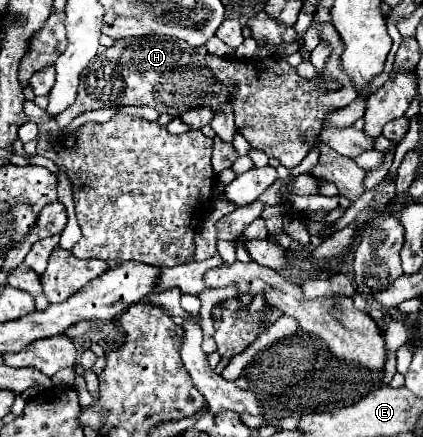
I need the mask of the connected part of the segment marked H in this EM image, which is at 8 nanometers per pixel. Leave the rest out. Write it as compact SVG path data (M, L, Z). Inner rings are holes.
M130 36L130 38L116 40L114 46L110 46L110 48L108 48L106 52L102 52L102 54L96 54L96 58L92 58L92 62L90 62L90 64L82 70L82 74L80 74L80 86L78 86L76 102L74 102L72 106L68 106L64 112L60 112L58 116L60 116L60 122L64 122L64 126L66 126L66 124L68 124L72 118L76 118L78 114L82 114L82 112L86 112L86 110L100 110L100 106L104 106L104 108L118 108L118 106L150 106L150 108L154 108L158 114L182 116L184 112L188 112L188 110L192 110L192 108L200 108L200 106L210 106L212 112L218 112L220 106L230 104L232 110L234 110L234 118L236 118L236 130L250 142L250 146L256 148L256 150L266 152L270 158L282 160L286 168L294 168L294 166L298 166L298 164L302 162L302 158L310 152L312 144L318 140L318 134L320 134L320 126L322 126L324 116L326 116L328 112L332 112L332 110L336 110L336 108L340 108L340 106L348 106L350 102L356 100L356 90L352 90L352 86L348 86L348 78L344 78L344 74L340 74L340 70L336 70L336 56L332 56L332 54L330 54L328 60L326 60L326 78L328 78L328 76L330 76L330 80L334 78L334 80L340 84L338 90L324 90L324 88L320 86L320 82L322 82L322 76L320 76L320 74L318 74L316 78L310 78L310 80L308 80L308 78L302 78L302 76L296 72L296 68L290 66L290 64L286 62L286 56L274 56L274 58L270 56L270 58L266 58L264 62L262 62L262 60L254 60L254 58L250 58L250 60L226 58L226 60L224 60L224 58L220 58L220 56L216 56L216 54L210 54L210 52L206 50L206 46L192 48L192 46L188 46L184 40L176 40L176 38L168 38L168 36Z

